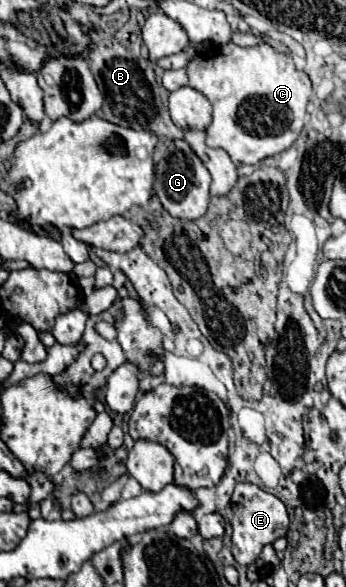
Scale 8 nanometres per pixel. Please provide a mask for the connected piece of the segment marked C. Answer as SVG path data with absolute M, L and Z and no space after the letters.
M235 43L213 45L189 61L187 75L189 75L189 85L201 91L213 105L213 121L205 131L207 145L225 149L233 159L233 163L257 165L265 157L283 153L301 135L313 89L309 75L295 67L291 55L279 53L267 43L259 43L255 47L239 47Z

